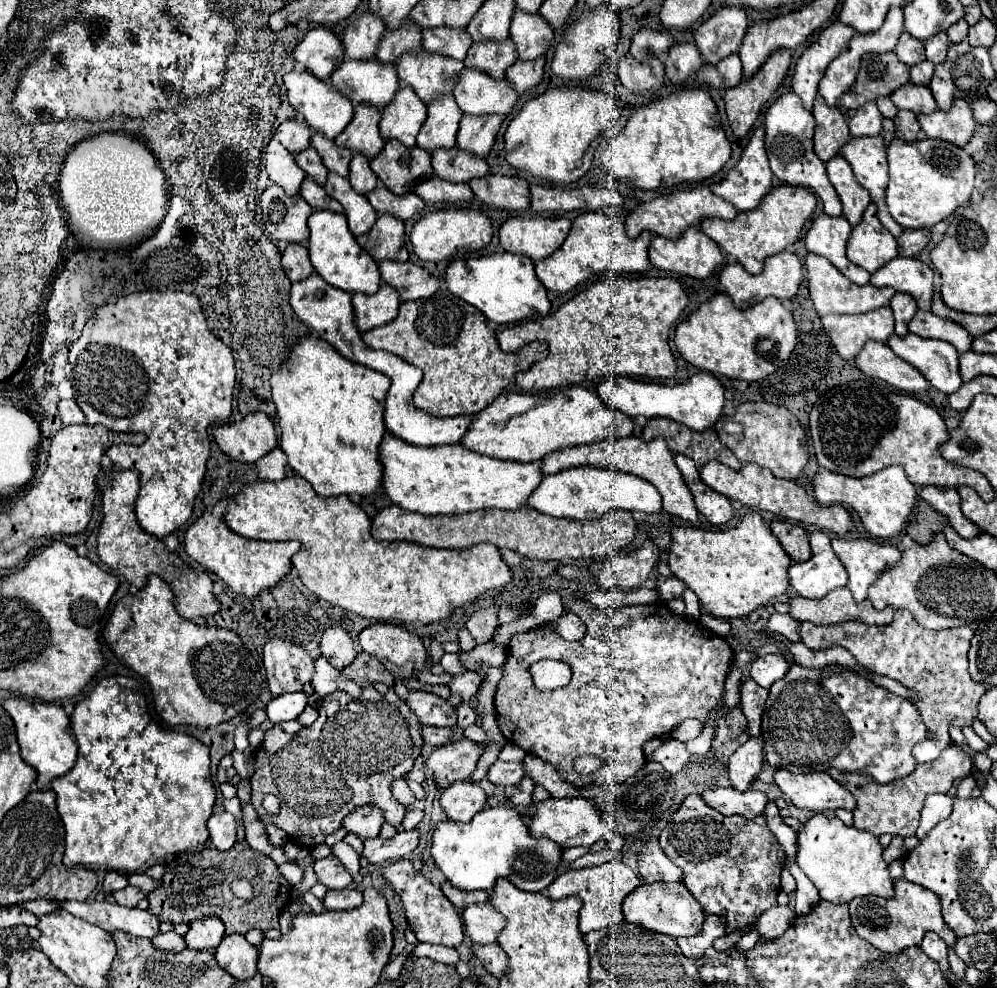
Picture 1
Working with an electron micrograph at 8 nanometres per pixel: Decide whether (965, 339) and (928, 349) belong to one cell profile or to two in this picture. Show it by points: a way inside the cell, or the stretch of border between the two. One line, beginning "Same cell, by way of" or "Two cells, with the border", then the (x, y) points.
Two cells, with the border (910, 333), (917, 334), (917, 336), (922, 336), (923, 338), (936, 338), (937, 340), (949, 342), (949, 344), (955, 346), (960, 355)

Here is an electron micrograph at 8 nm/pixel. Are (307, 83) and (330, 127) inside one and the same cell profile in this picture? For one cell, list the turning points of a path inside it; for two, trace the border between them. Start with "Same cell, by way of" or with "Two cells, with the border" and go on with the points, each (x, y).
Same cell, by way of (319, 108), (328, 123)

